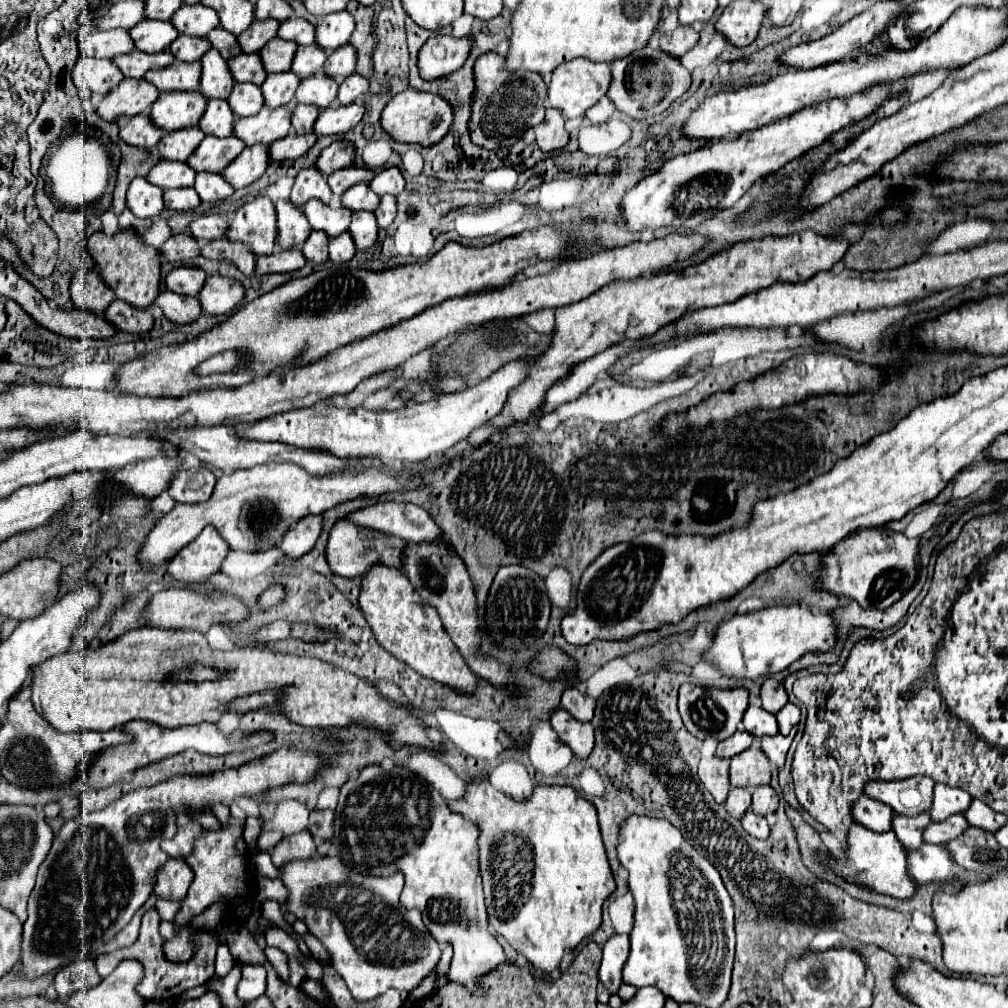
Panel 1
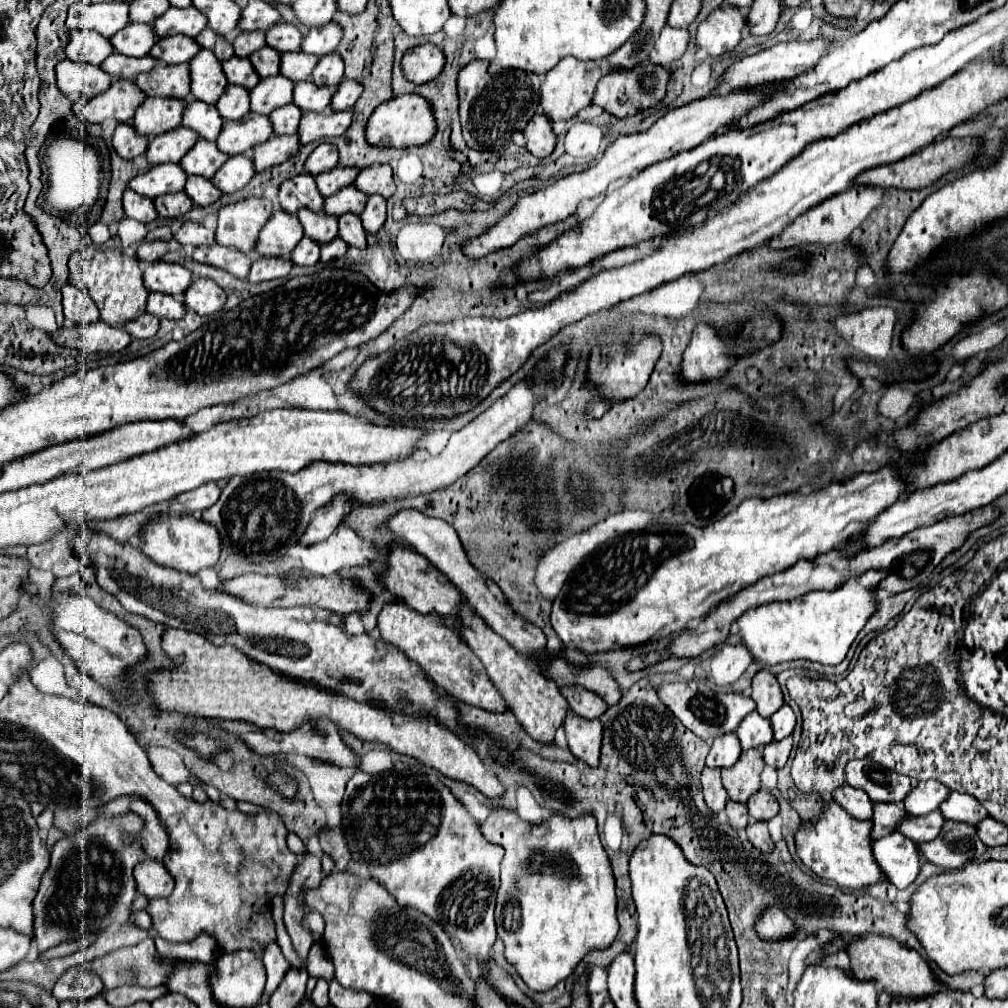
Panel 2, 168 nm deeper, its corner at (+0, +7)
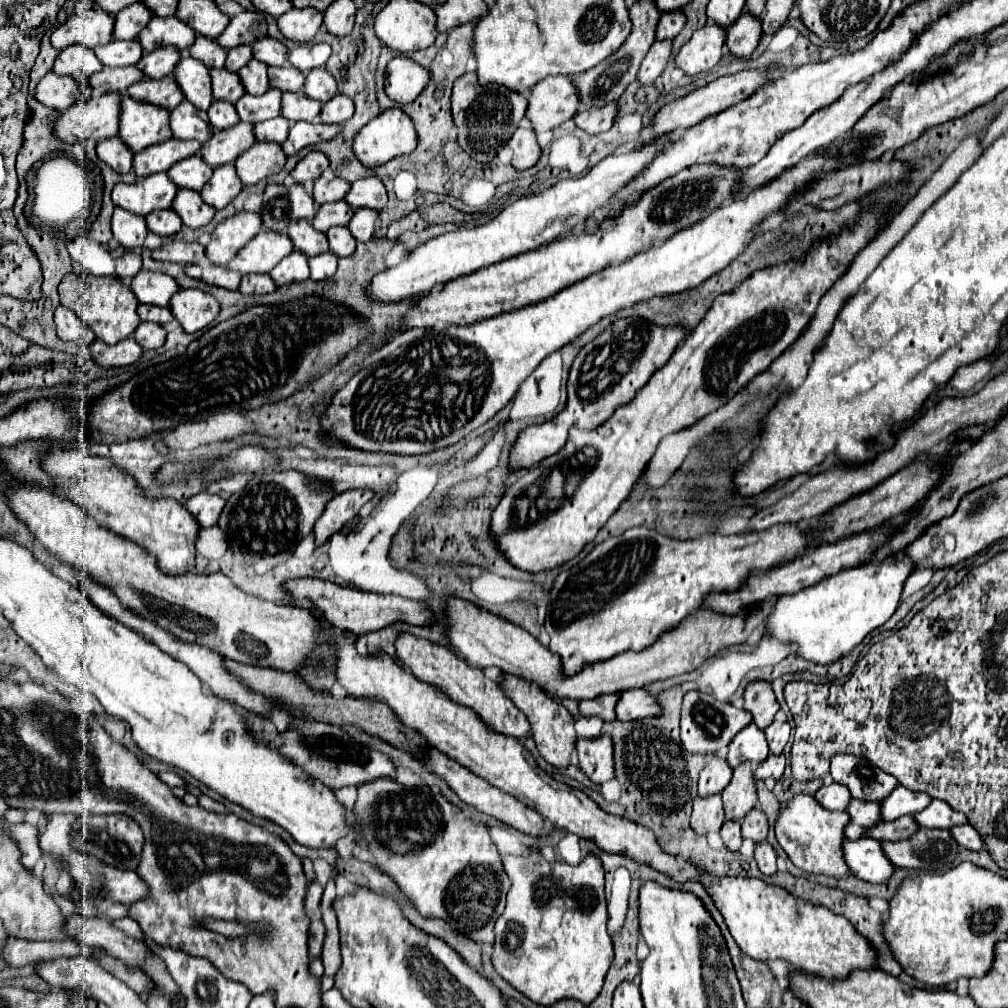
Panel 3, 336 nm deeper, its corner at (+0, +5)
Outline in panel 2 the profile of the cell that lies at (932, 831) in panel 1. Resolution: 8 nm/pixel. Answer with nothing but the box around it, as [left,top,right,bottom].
[897,811,945,843]

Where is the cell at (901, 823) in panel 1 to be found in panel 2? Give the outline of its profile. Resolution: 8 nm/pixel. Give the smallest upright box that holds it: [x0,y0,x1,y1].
[871,803,905,839]

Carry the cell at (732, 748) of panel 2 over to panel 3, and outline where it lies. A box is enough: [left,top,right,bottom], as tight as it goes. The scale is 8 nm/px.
[699,755,733,797]

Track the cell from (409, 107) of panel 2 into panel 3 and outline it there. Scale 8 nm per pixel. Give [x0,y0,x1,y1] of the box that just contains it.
[353,107,417,167]

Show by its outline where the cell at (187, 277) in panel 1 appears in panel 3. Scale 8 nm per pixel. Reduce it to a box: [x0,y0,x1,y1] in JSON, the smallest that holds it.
[129,271,181,307]

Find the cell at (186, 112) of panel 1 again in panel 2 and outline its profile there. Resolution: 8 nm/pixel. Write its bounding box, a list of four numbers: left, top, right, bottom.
[131,97,187,137]

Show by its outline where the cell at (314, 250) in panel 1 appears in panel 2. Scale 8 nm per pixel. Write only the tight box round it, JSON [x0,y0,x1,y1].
[289,237,319,265]

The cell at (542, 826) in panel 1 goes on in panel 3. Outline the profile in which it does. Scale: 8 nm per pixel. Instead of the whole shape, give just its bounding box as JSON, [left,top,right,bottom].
[493,853,613,1005]

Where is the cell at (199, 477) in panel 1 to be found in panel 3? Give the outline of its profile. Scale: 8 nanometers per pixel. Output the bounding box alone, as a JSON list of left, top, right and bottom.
[185,491,225,527]

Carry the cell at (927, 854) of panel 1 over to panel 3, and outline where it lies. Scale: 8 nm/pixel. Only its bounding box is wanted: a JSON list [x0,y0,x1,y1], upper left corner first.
[845,837,897,883]

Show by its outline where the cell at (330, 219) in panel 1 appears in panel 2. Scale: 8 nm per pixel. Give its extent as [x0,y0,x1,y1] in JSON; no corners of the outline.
[297,209,337,243]

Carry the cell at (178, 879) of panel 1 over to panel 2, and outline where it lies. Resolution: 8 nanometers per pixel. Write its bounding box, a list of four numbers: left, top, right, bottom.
[133,859,173,899]

